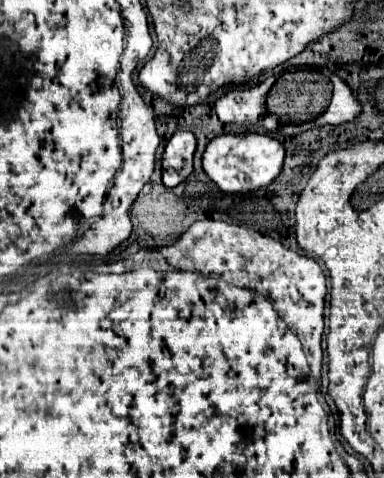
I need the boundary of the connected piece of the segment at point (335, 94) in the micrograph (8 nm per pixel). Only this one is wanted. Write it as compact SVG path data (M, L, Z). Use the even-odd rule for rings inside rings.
M336 76L336 82L332 78L332 86L330 86L330 94L328 94L328 108L330 108L330 112L324 110L326 114L330 114L330 118L326 122L334 124L334 126L344 124L344 122L352 122L362 112L362 106L358 102L358 98L354 96L354 92L338 76Z

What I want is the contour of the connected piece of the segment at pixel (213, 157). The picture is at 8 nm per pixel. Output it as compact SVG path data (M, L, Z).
M246 132L246 134L220 134L208 142L202 166L204 172L218 184L222 192L242 192L242 190L254 190L268 186L282 170L284 162L284 146L266 134Z

